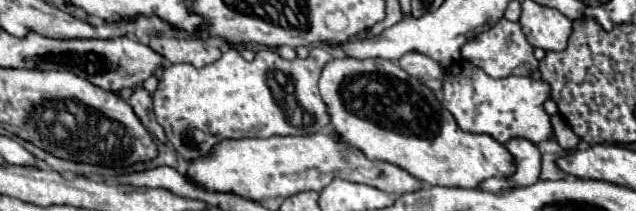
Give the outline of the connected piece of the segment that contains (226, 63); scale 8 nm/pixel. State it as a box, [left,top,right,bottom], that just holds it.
[154,47,332,161]

